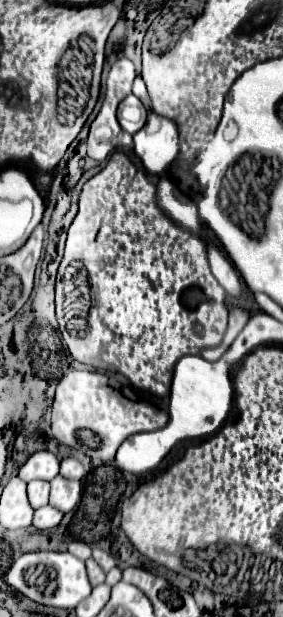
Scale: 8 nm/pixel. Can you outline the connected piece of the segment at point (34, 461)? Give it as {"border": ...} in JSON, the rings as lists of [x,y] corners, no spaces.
{"border":[[[42,450],[42,452],[32,454],[26,460],[26,464],[20,468],[18,476],[24,482],[30,482],[30,480],[52,480],[58,474],[58,468],[60,468],[58,458],[54,454],[50,454],[48,450]]]}

